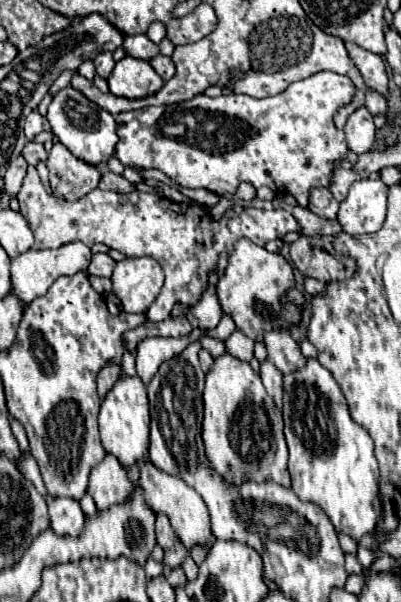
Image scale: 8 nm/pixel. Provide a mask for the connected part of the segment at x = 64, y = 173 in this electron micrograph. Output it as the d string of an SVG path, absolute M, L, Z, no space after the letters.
M55 142L49 152L47 168L49 168L49 184L53 194L65 200L79 200L79 196L91 192L101 178L101 172L95 166L77 160L59 142Z

